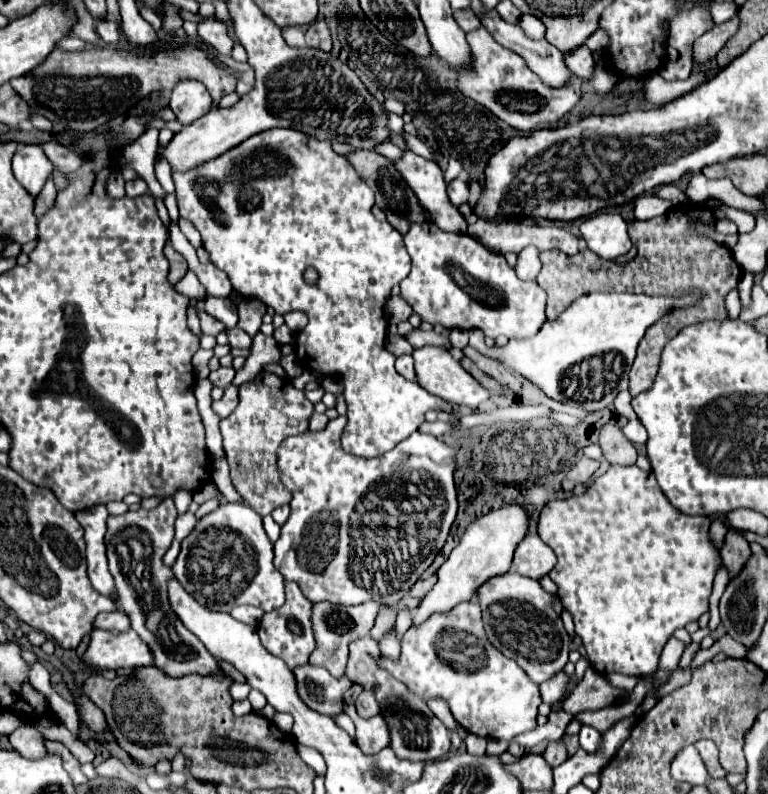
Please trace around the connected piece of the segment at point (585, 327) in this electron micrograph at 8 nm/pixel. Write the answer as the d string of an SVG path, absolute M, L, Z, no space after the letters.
M691 290L689 294L687 292L681 292L679 296L645 296L645 294L585 294L581 298L577 298L557 320L553 322L545 322L543 328L539 330L539 334L535 334L533 338L519 338L519 340L509 340L507 346L503 348L487 348L485 343L485 335L481 330L469 330L469 346L477 348L481 354L487 354L489 358L495 358L499 362L503 362L509 370L517 372L519 376L525 376L527 380L535 382L549 398L555 398L555 400L563 400L563 388L561 388L561 382L563 382L563 372L567 368L571 368L573 364L579 364L583 362L585 358L591 358L591 356L603 356L603 354L621 354L623 356L623 362L629 366L633 364L635 360L635 350L637 350L637 344L641 342L645 330L649 326L653 326L657 320L665 318L665 314L671 314L673 310L681 310L681 308L689 308L689 306L695 306L699 300L703 298L703 294L699 290Z

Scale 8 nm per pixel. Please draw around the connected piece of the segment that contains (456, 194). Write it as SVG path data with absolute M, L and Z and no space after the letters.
M459 178L453 180L453 182L447 186L447 194L449 194L449 200L453 202L453 206L461 206L461 204L469 202L467 184L463 184Z

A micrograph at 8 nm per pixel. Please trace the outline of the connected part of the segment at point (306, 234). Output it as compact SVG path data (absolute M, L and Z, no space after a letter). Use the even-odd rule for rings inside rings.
M265 130L207 162L203 170L193 168L185 174L171 172L171 176L181 218L199 230L209 260L229 276L233 290L243 298L261 300L277 314L291 310L307 314L309 324L297 334L295 354L305 368L325 376L337 376L343 382L347 426L341 444L347 452L363 458L389 452L423 424L427 410L447 412L449 422L455 426L453 430L459 430L453 404L429 394L417 382L401 378L393 366L395 356L385 348L385 302L393 286L409 274L411 258L405 250L403 236L389 222L375 220L371 214L375 204L373 190L341 154L331 150L331 142L309 138L297 130ZM307 268L317 270L319 278L315 284L305 282L303 274Z

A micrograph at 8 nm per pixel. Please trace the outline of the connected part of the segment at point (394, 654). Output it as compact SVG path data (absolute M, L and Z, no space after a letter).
M395 628L391 632L387 632L381 640L379 640L379 648L381 648L381 654L387 656L387 658L399 658L399 640L395 636Z

